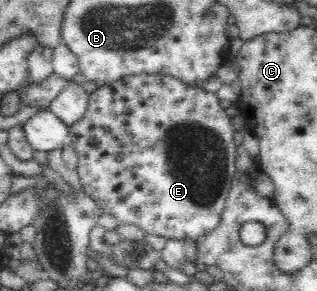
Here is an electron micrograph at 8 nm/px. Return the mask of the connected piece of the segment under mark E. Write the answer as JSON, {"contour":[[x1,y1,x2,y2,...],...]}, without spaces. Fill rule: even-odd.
{"contour":[[142,73,142,75,126,75,118,81,112,81,110,85,99,86,89,95,89,102,82,119,72,123,69,127,69,141,78,156,77,172,79,181,83,186,86,195,95,200,104,213,118,219,119,224,131,224,138,226,146,232,146,235,153,234,167,240,192,240,202,238,202,235,214,232,218,225,221,225,222,211,229,191,232,187,232,179,237,174,236,166,236,144,234,144,234,130,232,129,231,118,224,112,225,104,211,91,204,91,201,86,188,85,179,79,163,73]]}

